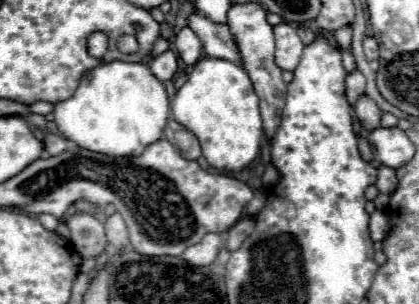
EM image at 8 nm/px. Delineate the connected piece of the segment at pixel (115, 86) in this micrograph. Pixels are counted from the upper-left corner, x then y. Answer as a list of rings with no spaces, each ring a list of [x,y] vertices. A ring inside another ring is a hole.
[[[109,62],[89,70],[73,98],[55,104],[53,114],[59,132],[77,146],[111,158],[129,158],[141,156],[149,144],[163,136],[169,120],[169,98],[147,64]]]

